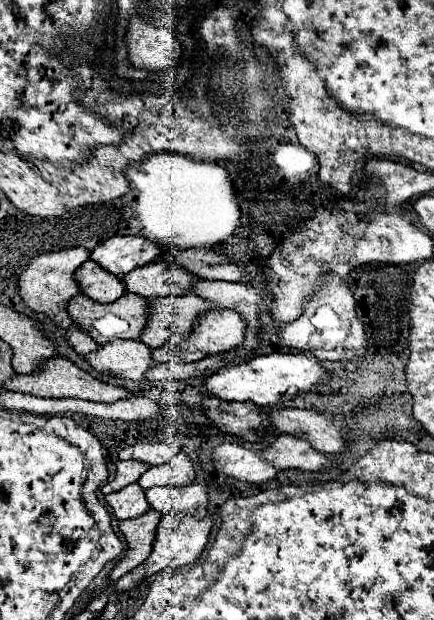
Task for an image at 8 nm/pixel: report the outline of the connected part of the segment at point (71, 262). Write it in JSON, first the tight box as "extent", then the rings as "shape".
{"extent":[18,248,98,354],"shape":[[[66,248],[66,250],[58,250],[58,252],[44,252],[40,256],[34,256],[24,272],[20,274],[18,278],[18,294],[22,298],[22,304],[26,308],[30,308],[32,312],[38,312],[38,314],[44,314],[48,316],[58,328],[64,330],[64,336],[66,336],[66,344],[76,350],[78,354],[88,354],[92,350],[98,348],[98,344],[88,336],[84,334],[84,330],[80,330],[78,326],[74,326],[74,322],[68,318],[66,314],[66,304],[72,296],[80,294],[80,288],[74,280],[74,272],[80,268],[82,262],[88,260],[88,250],[86,248]]]}

